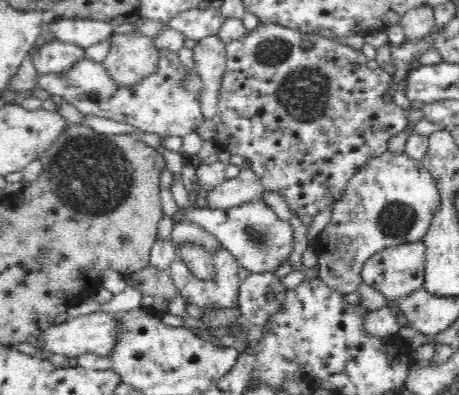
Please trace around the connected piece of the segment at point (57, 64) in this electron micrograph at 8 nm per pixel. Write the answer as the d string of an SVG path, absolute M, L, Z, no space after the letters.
M55 40L36 51L32 58L38 74L69 73L77 61L84 59L84 50L74 44Z

